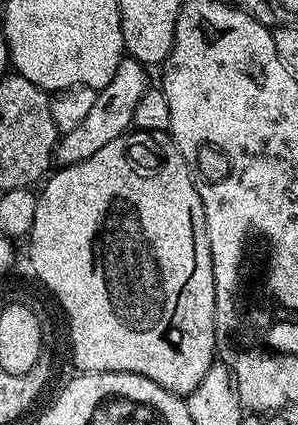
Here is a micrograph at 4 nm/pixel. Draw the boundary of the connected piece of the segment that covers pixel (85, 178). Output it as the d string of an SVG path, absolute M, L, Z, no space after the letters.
M126 132L120 134L111 144L99 148L95 156L62 165L61 170L54 169L44 179L37 194L35 224L27 236L29 242L29 262L32 272L39 272L40 277L49 283L52 290L64 299L73 320L73 338L76 339L77 362L94 374L103 372L131 372L155 380L173 394L188 396L199 384L209 367L215 361L217 348L217 325L215 324L215 276L211 248L207 240L205 213L199 192L193 183L193 171L185 163L185 157L172 140L165 142L161 136L149 132Z

